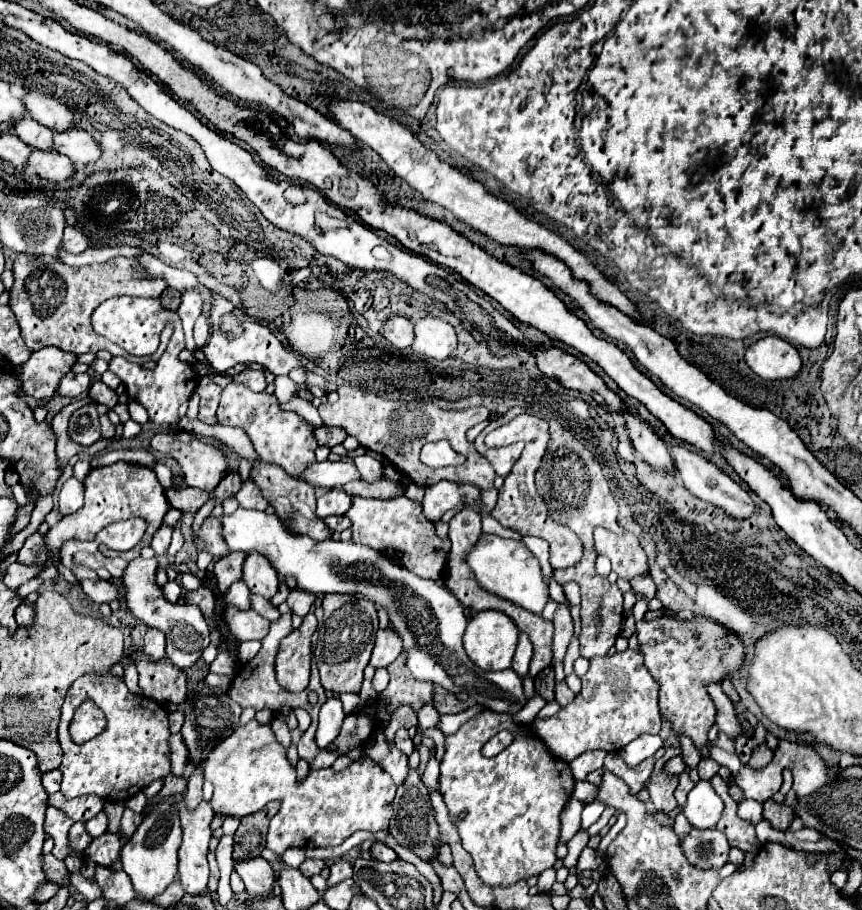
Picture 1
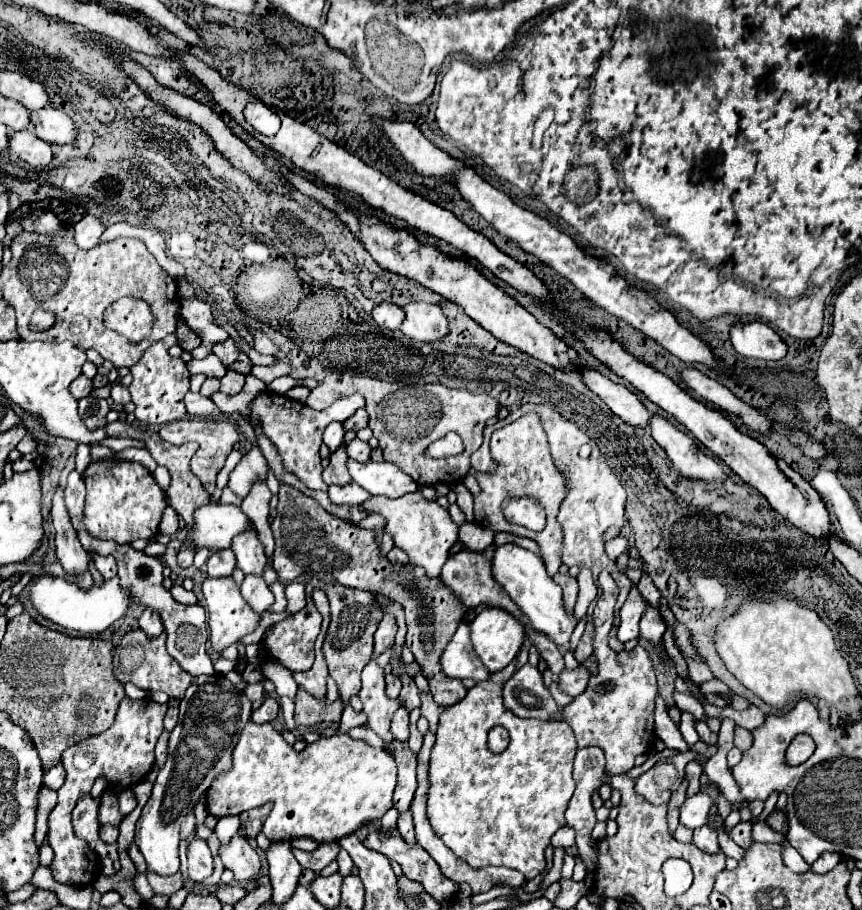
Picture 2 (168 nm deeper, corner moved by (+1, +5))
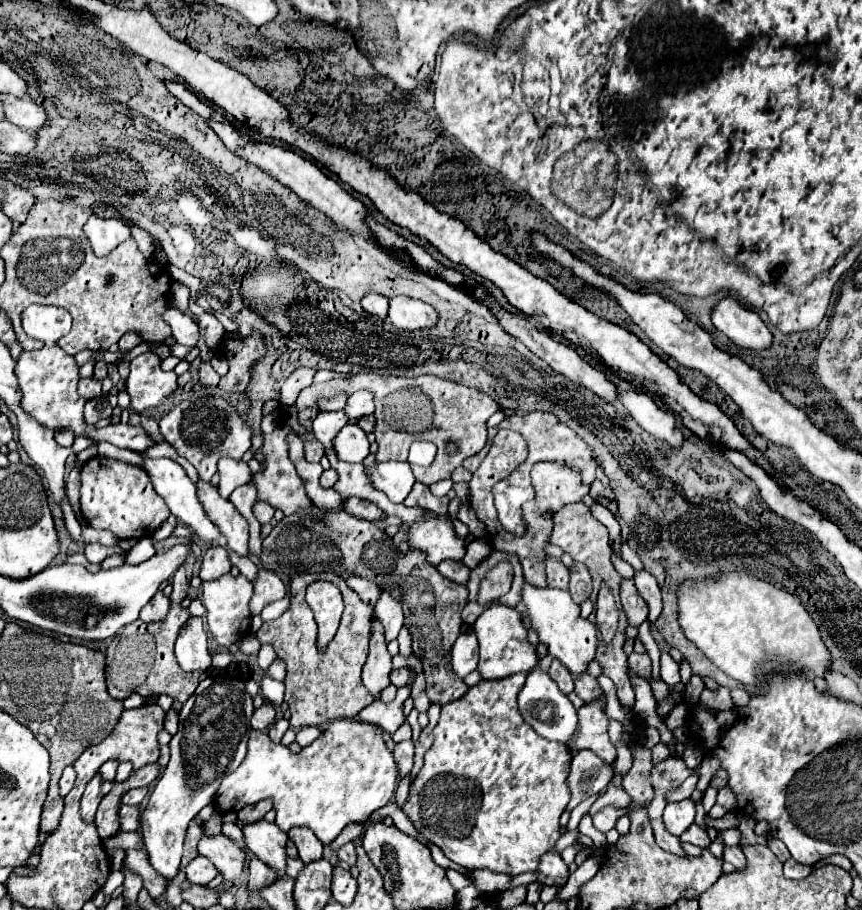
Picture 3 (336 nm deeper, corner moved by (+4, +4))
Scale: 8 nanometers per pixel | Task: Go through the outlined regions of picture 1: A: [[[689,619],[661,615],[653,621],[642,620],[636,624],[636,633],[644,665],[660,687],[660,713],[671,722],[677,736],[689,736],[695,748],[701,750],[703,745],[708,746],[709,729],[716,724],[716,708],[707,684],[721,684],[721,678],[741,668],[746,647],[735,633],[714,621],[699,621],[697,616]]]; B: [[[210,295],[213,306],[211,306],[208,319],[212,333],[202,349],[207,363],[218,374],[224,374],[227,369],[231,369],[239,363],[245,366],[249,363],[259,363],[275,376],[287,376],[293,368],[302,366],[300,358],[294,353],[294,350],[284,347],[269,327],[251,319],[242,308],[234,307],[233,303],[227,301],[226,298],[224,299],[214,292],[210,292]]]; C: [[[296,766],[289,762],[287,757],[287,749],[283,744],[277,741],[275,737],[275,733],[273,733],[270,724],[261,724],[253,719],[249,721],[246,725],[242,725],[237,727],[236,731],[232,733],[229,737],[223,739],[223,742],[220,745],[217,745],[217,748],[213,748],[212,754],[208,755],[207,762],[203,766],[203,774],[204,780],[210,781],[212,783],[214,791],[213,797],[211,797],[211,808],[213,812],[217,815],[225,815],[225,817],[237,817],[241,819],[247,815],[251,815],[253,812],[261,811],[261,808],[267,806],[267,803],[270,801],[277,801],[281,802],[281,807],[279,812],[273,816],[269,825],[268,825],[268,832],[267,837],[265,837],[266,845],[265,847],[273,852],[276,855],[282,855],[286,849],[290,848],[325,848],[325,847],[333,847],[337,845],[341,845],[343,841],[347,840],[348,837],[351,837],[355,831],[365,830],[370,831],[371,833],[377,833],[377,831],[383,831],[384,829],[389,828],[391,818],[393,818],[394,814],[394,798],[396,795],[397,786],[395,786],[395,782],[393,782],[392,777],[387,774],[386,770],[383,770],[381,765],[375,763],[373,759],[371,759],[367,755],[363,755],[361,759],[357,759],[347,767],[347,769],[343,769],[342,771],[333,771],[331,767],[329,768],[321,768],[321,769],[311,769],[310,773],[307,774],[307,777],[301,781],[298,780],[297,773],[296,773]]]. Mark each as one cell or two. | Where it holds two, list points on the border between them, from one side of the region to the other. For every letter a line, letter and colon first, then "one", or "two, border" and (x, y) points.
A: one
B: one
C: one

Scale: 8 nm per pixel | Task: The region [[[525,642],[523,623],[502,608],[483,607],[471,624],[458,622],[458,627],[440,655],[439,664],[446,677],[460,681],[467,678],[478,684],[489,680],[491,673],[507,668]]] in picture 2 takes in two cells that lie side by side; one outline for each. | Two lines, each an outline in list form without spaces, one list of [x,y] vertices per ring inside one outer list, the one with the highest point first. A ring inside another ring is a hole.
[[[483,607],[478,610],[476,618],[469,624],[471,629],[470,640],[477,658],[486,666],[489,672],[499,672],[507,668],[512,659],[519,654],[525,644],[525,627],[512,614],[496,607]]]
[[[458,622],[458,627],[440,655],[439,664],[446,677],[460,681],[467,678],[478,684],[489,680],[491,672],[477,658],[470,636],[469,624]]]

